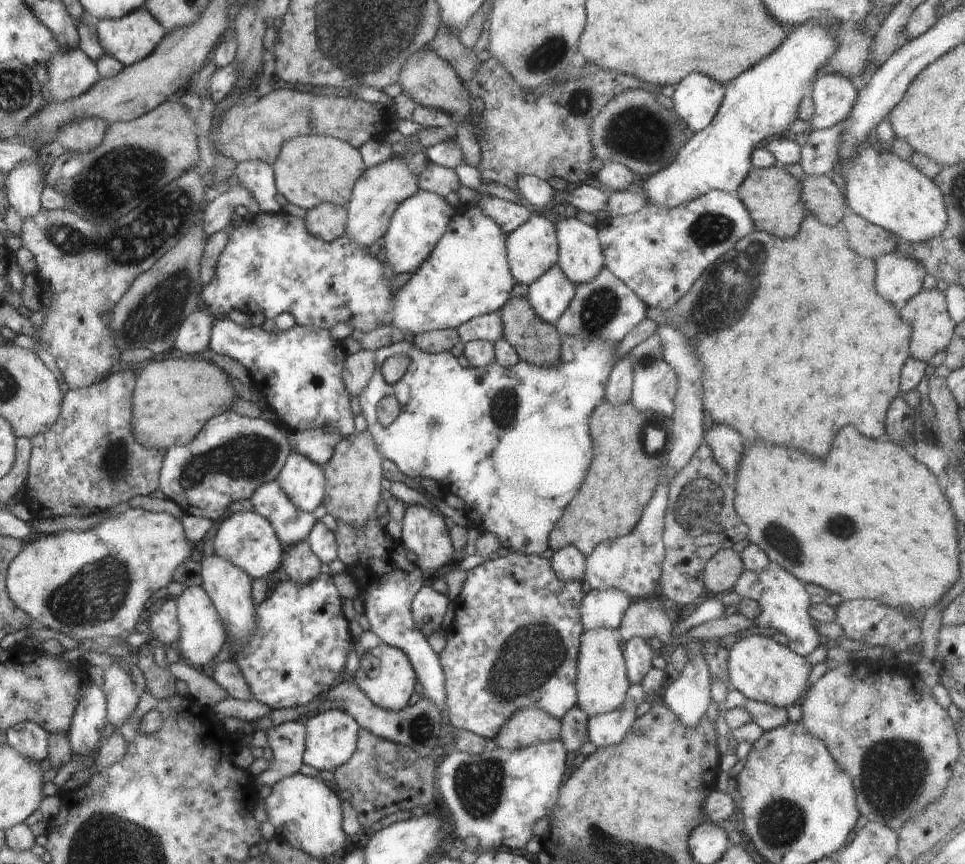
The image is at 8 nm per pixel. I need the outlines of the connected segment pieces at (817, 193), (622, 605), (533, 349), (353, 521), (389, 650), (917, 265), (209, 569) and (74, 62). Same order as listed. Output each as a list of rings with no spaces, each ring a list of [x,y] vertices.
[[[806,175],[801,180],[801,191],[807,214],[814,215],[825,225],[842,226],[842,220],[847,217],[849,208],[845,194],[830,175]]]
[[[617,588],[592,589],[579,604],[583,630],[600,627],[618,629],[632,602],[627,592]]]
[[[511,296],[501,308],[503,324],[502,338],[508,341],[522,361],[537,367],[553,365],[559,357],[561,337],[554,324],[545,323],[535,312],[527,299]]]
[[[370,431],[352,433],[341,438],[335,446],[334,454],[325,464],[325,504],[328,514],[336,521],[351,525],[363,525],[377,518],[376,506],[380,504],[382,494],[382,462],[385,460],[383,452],[377,447]]]
[[[381,642],[378,646],[366,650],[359,659],[357,687],[380,708],[389,711],[402,710],[410,702],[410,696],[414,694],[418,685],[417,674],[407,654],[398,647]]]
[[[888,253],[876,260],[876,288],[884,300],[890,300],[896,310],[900,310],[913,296],[923,289],[926,276],[924,265],[910,257],[900,256],[898,253]]]
[[[213,553],[205,556],[200,561],[202,586],[212,599],[212,604],[216,607],[223,623],[227,628],[228,639],[232,638],[232,659],[239,651],[239,646],[245,638],[253,631],[255,623],[255,604],[252,598],[251,578],[241,568],[232,564],[230,560]]]
[[[80,48],[74,50],[65,50],[64,52],[57,53],[53,60],[46,66],[48,81],[44,87],[41,88],[44,104],[50,100],[54,101],[67,101],[70,99],[78,99],[89,88],[94,86],[100,79],[97,63],[94,62],[86,53]]]

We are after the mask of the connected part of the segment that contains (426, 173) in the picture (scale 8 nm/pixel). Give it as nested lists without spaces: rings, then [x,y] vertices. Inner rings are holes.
[[[429,159],[417,177],[420,189],[445,198],[453,198],[461,184],[453,168],[440,166]]]

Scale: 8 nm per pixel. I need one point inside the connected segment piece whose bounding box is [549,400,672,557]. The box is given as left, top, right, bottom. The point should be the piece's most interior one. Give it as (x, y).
(629, 445)

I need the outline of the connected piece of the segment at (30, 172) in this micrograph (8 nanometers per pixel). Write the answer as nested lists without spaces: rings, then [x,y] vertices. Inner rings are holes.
[[[47,147],[36,149],[36,153],[31,159],[20,163],[16,168],[13,168],[7,174],[5,182],[6,196],[10,207],[18,212],[23,218],[23,222],[30,217],[33,217],[41,208],[41,194],[48,186],[45,183],[45,176],[48,173],[49,167],[49,152]]]

